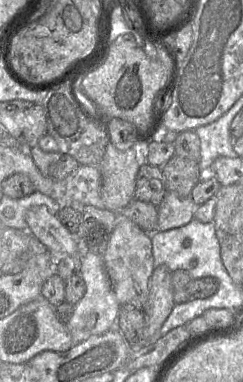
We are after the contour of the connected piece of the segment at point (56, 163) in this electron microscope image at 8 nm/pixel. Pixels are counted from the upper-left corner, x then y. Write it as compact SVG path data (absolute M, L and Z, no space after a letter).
M38 146L27 150L42 175L52 180L66 178L79 166L77 160L71 155L60 151L45 152Z

